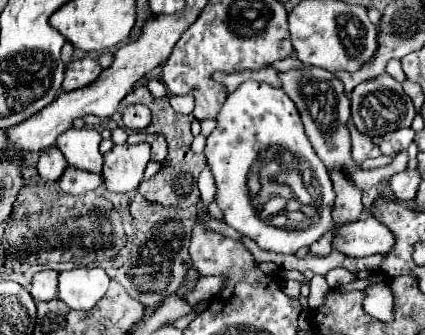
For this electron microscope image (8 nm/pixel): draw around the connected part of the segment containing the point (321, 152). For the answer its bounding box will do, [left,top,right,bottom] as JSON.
[279,66,407,190]

